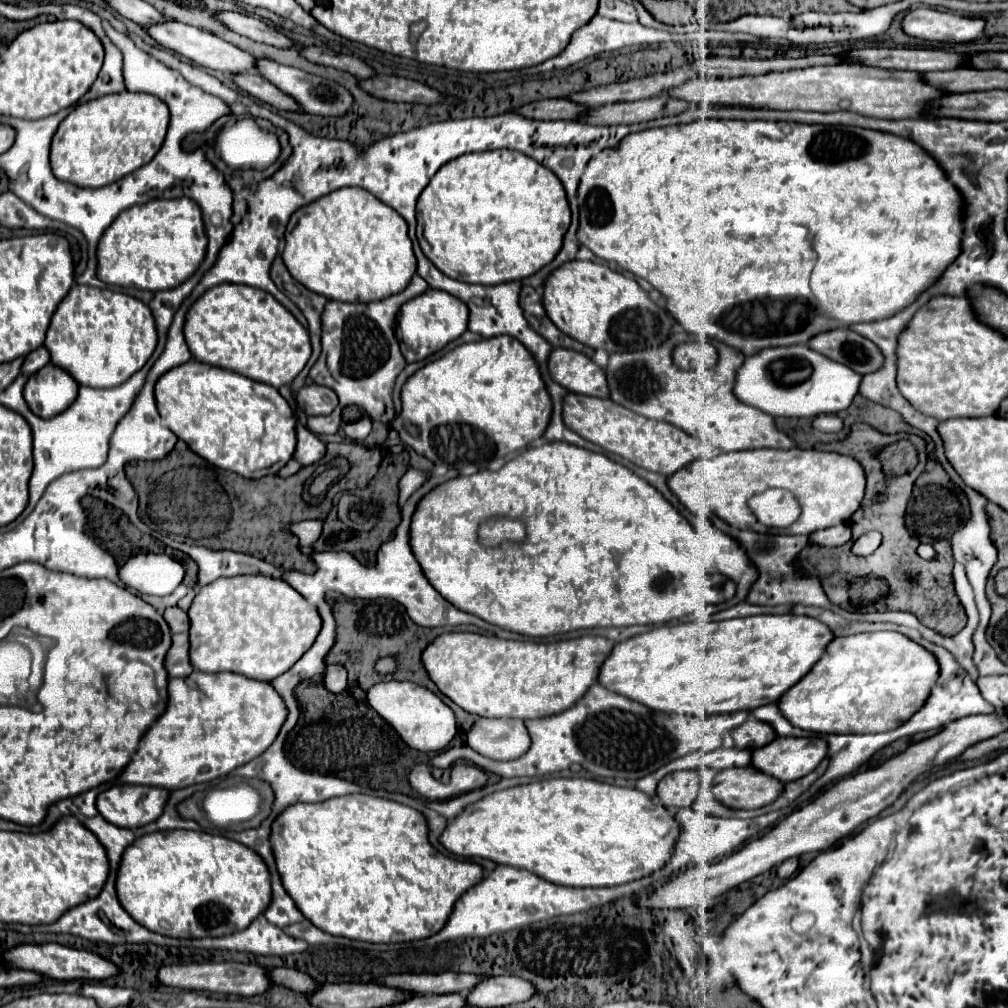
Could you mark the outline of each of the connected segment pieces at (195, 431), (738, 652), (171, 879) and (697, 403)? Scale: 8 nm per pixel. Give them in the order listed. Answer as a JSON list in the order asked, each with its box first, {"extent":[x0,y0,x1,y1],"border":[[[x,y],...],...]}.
[{"extent":[154,359,296,479],"border":[[[190,359],[170,371],[166,371],[154,387],[156,407],[164,421],[164,425],[182,441],[188,443],[188,447],[206,459],[210,465],[234,471],[246,479],[258,479],[264,475],[276,475],[284,463],[292,459],[292,451],[296,449],[296,423],[294,413],[288,405],[288,401],[278,393],[278,389],[252,381],[244,375],[232,373],[228,369],[220,369],[208,363],[200,363],[196,359]]]},{"extent":[598,615,834,715],"border":[[[754,615],[712,623],[662,625],[620,641],[600,667],[598,683],[652,711],[718,715],[774,703],[798,683],[834,639],[824,623],[800,615]]]},{"extent":[116,831,270,939],"border":[[[156,831],[138,837],[122,853],[116,875],[118,901],[128,915],[148,931],[202,939],[230,935],[248,927],[268,907],[270,873],[252,849],[202,831]]]},{"extent":[604,331,794,451],"border":[[[680,331],[680,335],[670,335],[662,345],[658,347],[650,347],[650,349],[642,349],[642,351],[626,351],[626,353],[612,353],[608,357],[608,365],[604,369],[606,373],[606,381],[608,381],[608,391],[610,391],[610,399],[642,417],[648,419],[656,419],[656,421],[668,421],[674,427],[686,431],[692,437],[698,437],[702,441],[712,443],[718,451],[740,451],[740,449],[760,449],[760,447],[772,447],[772,449],[792,449],[794,441],[784,435],[782,431],[776,429],[774,425],[774,417],[770,417],[768,413],[750,407],[742,401],[736,399],[736,395],[732,393],[734,387],[734,373],[738,371],[740,363],[744,363],[744,355],[742,351],[728,347],[720,341],[716,341],[716,349],[718,349],[718,363],[712,369],[706,371],[682,371],[676,365],[672,365],[672,349],[674,349],[674,341],[680,341],[680,337],[684,335],[684,331]]]}]

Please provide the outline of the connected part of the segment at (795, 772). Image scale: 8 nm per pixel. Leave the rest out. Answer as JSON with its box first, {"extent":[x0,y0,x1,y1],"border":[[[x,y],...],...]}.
{"extent":[752,737,828,783],"border":[[[776,737],[768,747],[752,751],[752,767],[788,783],[814,771],[826,757],[828,743],[822,737]]]}

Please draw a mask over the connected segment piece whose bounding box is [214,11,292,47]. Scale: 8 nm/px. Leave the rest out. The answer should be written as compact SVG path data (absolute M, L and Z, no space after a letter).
M216 11L214 19L218 23L222 23L226 29L230 29L238 35L244 35L252 41L274 45L274 47L290 47L292 45L292 41L288 37L284 37L282 33L278 33L272 27L268 27L266 23L262 23L258 17L244 15L244 13L232 13L232 11Z

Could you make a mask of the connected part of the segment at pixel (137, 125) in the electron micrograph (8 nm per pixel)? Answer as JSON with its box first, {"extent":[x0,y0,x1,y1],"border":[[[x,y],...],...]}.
{"extent":[50,93,170,187],"border":[[[114,93],[78,105],[56,129],[50,167],[60,181],[78,187],[104,187],[150,163],[162,147],[170,121],[168,107],[148,93]]]}

